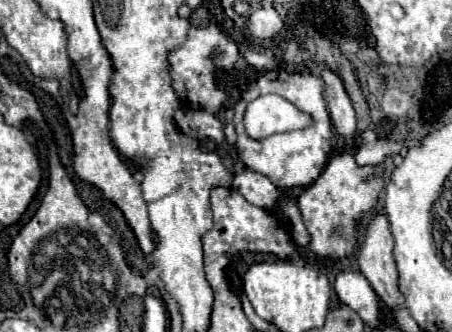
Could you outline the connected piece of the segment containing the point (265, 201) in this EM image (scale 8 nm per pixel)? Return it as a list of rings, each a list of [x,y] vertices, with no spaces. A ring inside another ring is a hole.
[[[245,168],[233,178],[233,188],[245,196],[247,202],[271,210],[281,194],[281,190],[263,174]]]

